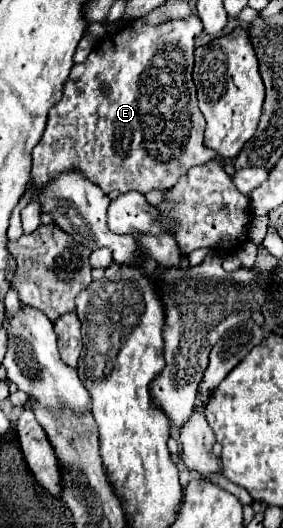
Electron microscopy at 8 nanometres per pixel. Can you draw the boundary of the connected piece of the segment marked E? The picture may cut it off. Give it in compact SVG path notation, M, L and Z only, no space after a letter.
M190 16L184 20L168 20L164 24L158 26L148 26L142 20L134 20L130 24L126 24L120 32L106 36L104 40L100 40L96 44L96 48L90 52L90 56L86 58L84 64L76 64L64 84L64 94L60 98L60 102L56 106L50 108L50 116L46 122L46 130L40 138L40 142L34 148L34 156L32 156L32 180L36 186L42 186L50 180L50 176L58 174L72 168L80 168L92 182L96 182L106 194L110 194L112 190L118 192L130 192L130 190L138 190L142 194L154 190L154 188L172 188L180 176L184 176L184 172L188 172L192 166L198 164L206 164L214 158L218 158L218 154L204 146L204 128L206 128L206 120L202 118L202 112L198 108L198 96L196 96L196 86L192 82L192 66L194 66L194 40L202 34L202 22L198 16Z

